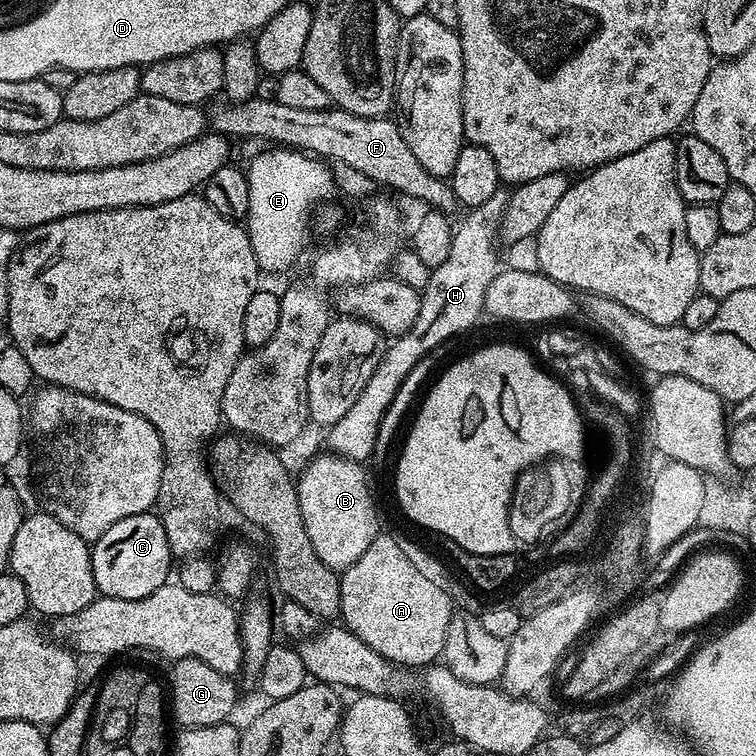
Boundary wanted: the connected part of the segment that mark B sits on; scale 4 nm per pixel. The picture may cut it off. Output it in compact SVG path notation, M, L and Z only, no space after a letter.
M327 454L312 460L308 469L298 476L296 493L300 499L306 534L326 566L343 570L358 562L366 554L370 542L381 535L380 520L376 517L376 504L372 501L372 488L368 485L365 465L346 456Z

